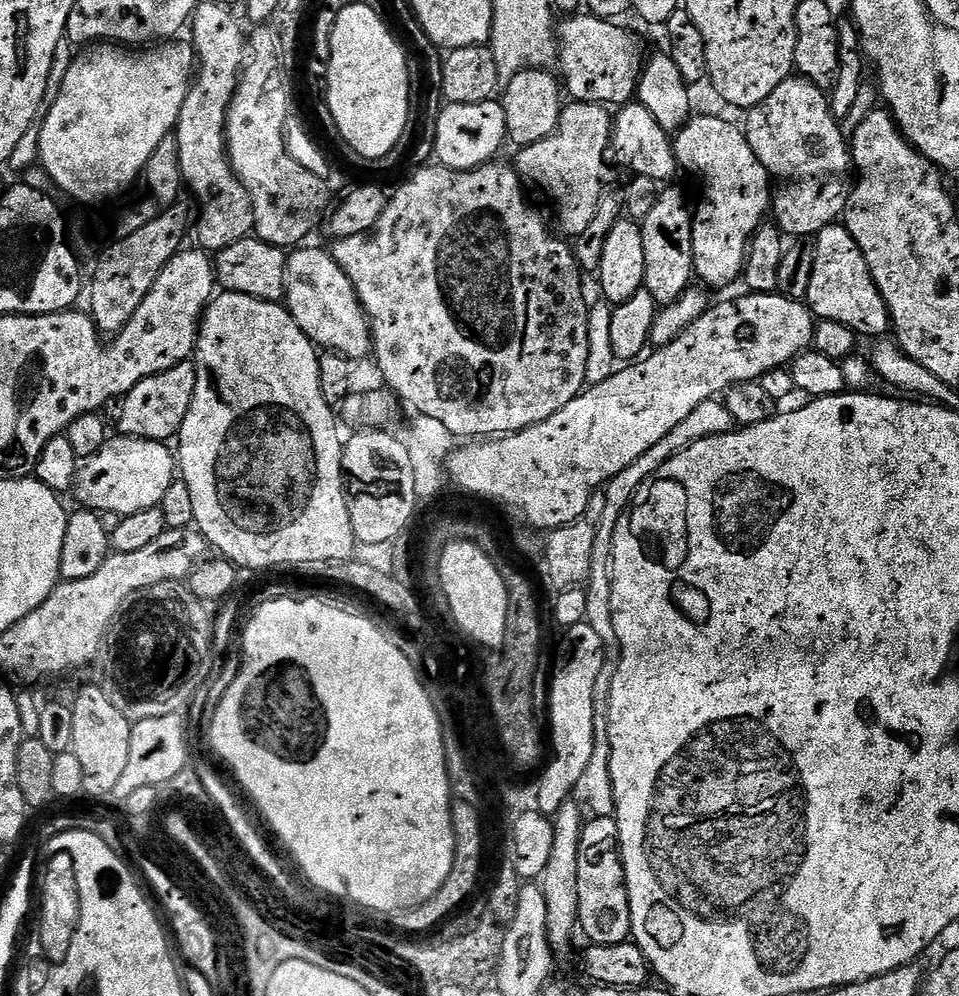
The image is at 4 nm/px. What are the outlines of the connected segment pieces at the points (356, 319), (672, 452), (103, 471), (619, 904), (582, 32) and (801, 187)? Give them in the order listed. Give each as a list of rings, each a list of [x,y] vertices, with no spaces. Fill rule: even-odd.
[[[300,246],[288,256],[286,307],[313,344],[356,362],[372,352],[372,326],[350,278],[331,251]]]
[[[719,399],[707,400],[686,418],[658,446],[654,446],[638,462],[634,462],[622,474],[615,476],[613,480],[608,481],[606,485],[606,497],[604,498],[604,507],[599,513],[598,527],[596,530],[596,541],[593,548],[592,575],[586,583],[588,601],[586,602],[586,617],[592,622],[611,621],[612,619],[612,540],[616,537],[616,528],[622,522],[626,509],[633,503],[634,497],[649,480],[653,479],[659,473],[667,460],[674,458],[682,450],[686,450],[694,442],[704,440],[707,436],[717,436],[733,431],[734,419],[730,410],[724,402]]]
[[[113,435],[89,460],[83,461],[76,476],[77,505],[101,514],[123,518],[138,514],[138,510],[160,507],[162,498],[170,490],[178,476],[178,460],[168,449],[167,443],[159,440],[143,440],[141,436]]]
[[[608,814],[592,819],[585,823],[578,850],[578,928],[589,936],[592,944],[622,944],[632,935],[632,914],[624,859],[613,845],[612,848],[608,845],[608,840],[617,839],[616,822]]]
[[[572,14],[564,25],[558,28],[558,65],[563,87],[573,101],[581,104],[602,104],[605,106],[623,106],[637,99],[640,87],[640,74],[644,70],[646,55],[640,40],[628,28],[619,28],[619,23],[608,18],[591,14]]]
[[[789,78],[776,87],[770,98],[751,109],[747,116],[746,135],[754,154],[762,166],[766,166],[769,177],[780,179],[780,188],[778,184],[774,192],[774,220],[785,237],[812,238],[826,226],[837,223],[843,217],[848,196],[854,187],[854,165],[846,134],[844,138],[845,129],[833,116],[825,89],[803,78]]]

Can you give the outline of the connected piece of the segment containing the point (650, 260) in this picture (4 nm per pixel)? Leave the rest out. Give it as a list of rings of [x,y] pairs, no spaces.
[[[665,187],[659,193],[652,210],[642,221],[642,242],[646,250],[644,288],[655,298],[657,305],[667,306],[688,291],[694,280],[694,242],[692,241],[693,205],[680,188]]]

